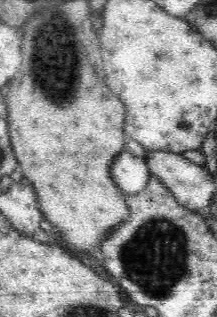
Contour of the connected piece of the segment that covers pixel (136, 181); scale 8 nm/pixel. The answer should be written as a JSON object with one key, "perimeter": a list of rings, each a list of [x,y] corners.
{"perimeter":[[[123,149],[121,153],[117,153],[111,165],[111,176],[113,176],[113,183],[117,184],[124,195],[136,195],[145,189],[151,172],[143,158]]]}

